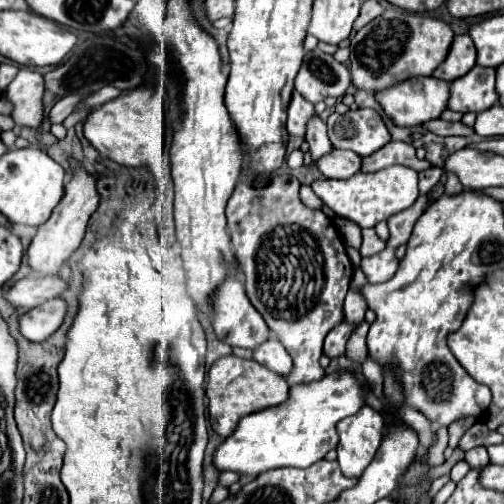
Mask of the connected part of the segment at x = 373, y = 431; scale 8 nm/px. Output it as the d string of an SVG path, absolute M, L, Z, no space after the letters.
M363 405L359 413L339 421L337 461L347 477L361 477L373 461L383 439L383 427L383 417L369 405Z

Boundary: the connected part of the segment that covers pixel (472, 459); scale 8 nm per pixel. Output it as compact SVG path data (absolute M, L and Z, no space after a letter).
M475 447L465 451L465 459L473 469L483 469L489 463L489 453L487 447Z

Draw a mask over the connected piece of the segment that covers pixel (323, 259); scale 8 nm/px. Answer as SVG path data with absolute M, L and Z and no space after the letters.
M289 173L271 177L263 189L243 183L235 187L227 203L227 221L245 275L247 297L293 359L287 383L301 385L323 379L325 371L319 365L323 339L345 321L343 301L353 273L333 221L299 201L299 181Z

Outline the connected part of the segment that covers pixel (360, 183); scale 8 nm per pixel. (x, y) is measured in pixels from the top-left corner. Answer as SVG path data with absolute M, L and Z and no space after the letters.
M391 165L377 173L355 173L349 179L317 179L311 189L335 215L351 219L359 227L375 227L379 221L387 221L391 215L411 207L419 195L417 171L403 165Z

